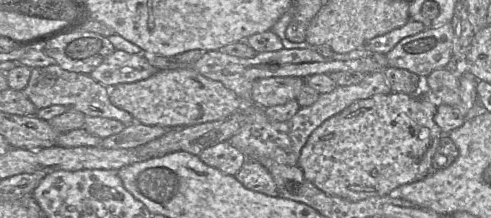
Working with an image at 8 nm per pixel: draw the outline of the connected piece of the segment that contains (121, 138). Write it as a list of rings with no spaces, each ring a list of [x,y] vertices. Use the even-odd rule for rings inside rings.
[[[135,121],[120,133],[102,139],[99,146],[107,149],[135,148],[164,135],[171,129],[173,128],[160,125],[150,126]]]

